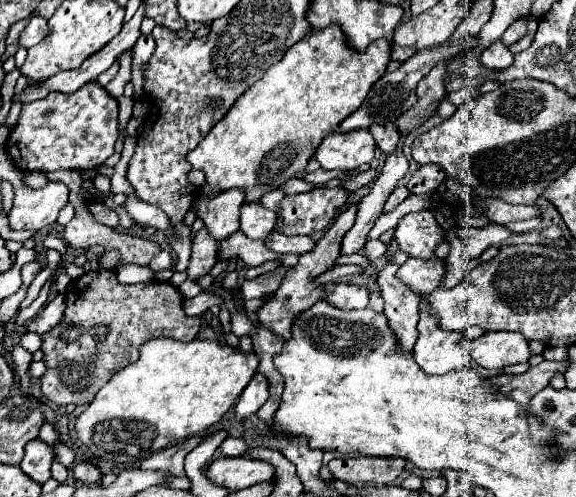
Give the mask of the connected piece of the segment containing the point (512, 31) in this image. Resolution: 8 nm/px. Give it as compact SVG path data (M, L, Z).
M523 17L523 19L517 19L513 25L509 25L509 29L503 33L501 41L505 43L505 47L511 47L515 41L525 37L525 33L527 33L527 27L525 27L525 17Z

